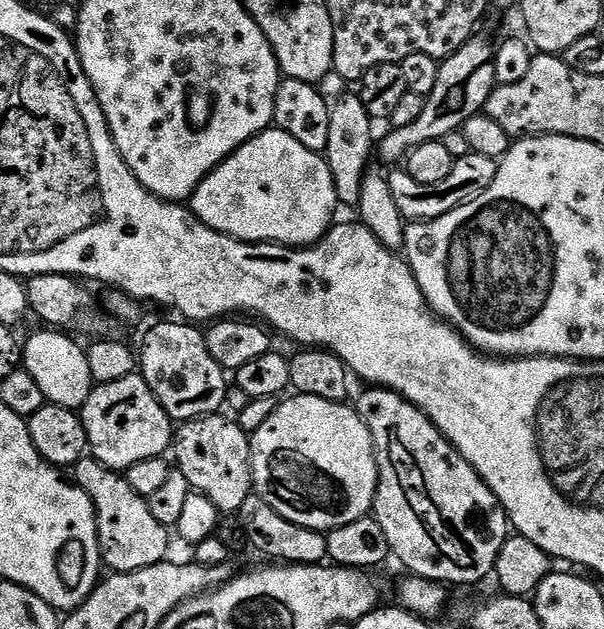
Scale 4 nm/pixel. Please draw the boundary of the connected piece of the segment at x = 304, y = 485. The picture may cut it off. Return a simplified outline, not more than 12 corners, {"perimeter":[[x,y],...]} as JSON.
{"perimeter":[[286,397],[253,485],[303,528],[366,517],[377,449],[345,402]]}

